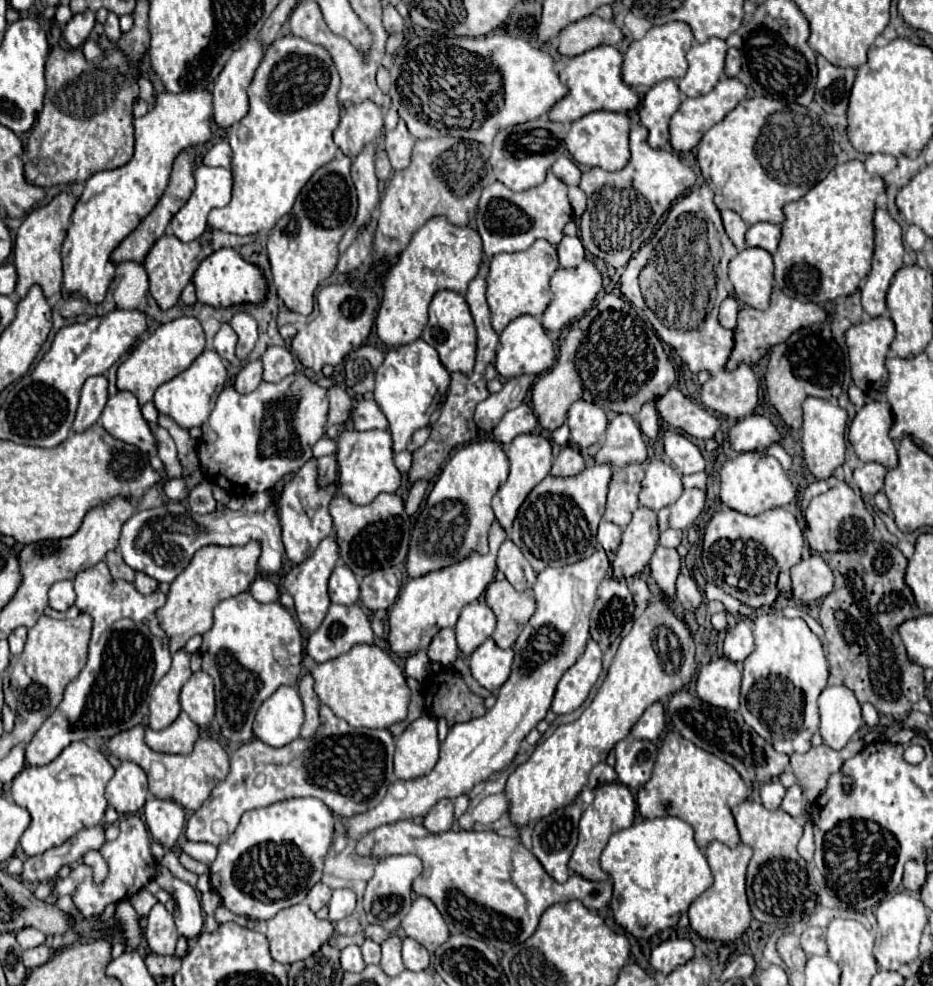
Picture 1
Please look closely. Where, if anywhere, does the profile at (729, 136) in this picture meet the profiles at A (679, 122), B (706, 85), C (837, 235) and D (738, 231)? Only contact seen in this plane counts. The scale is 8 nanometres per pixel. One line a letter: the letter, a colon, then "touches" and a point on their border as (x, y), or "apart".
A: touches (721, 119)
B: apart
C: touches (805, 193)
D: touches (738, 215)

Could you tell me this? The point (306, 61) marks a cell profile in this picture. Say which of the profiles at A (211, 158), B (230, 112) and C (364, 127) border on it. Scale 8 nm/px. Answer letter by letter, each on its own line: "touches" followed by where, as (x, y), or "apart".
A: touches (231, 152)
B: touches (247, 90)
C: touches (336, 128)

